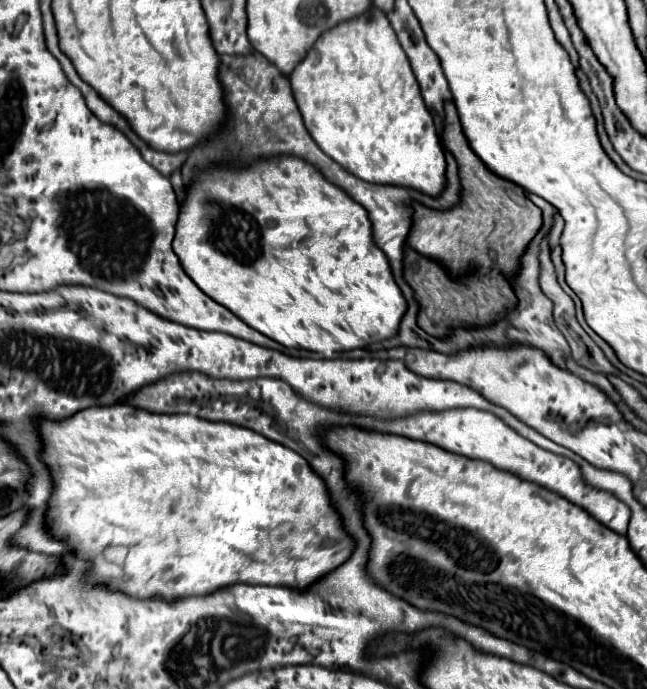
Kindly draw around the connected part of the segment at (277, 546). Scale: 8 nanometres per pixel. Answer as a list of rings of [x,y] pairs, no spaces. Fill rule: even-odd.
[[[114,404],[108,408],[88,408],[76,416],[70,416],[64,422],[44,422],[40,424],[40,434],[44,440],[44,462],[50,466],[56,484],[48,512],[48,524],[52,532],[56,534],[56,538],[74,544],[82,558],[94,562],[92,578],[100,582],[110,582],[114,588],[130,596],[150,598],[158,594],[166,600],[176,600],[184,596],[210,594],[218,588],[238,582],[308,592],[314,582],[336,570],[356,550],[356,540],[344,528],[344,520],[334,508],[324,478],[298,452],[272,442],[266,436],[252,432],[250,428],[240,428],[228,422],[208,422],[188,414],[152,414],[130,404]]]

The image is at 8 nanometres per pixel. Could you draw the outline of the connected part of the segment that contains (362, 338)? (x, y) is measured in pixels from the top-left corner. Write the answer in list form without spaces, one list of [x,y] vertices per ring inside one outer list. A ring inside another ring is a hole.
[[[278,156],[276,160],[258,160],[250,168],[244,170],[224,170],[214,168],[210,172],[202,172],[196,176],[194,184],[186,190],[186,200],[180,206],[180,220],[176,226],[176,238],[174,238],[174,252],[180,258],[182,268],[186,274],[194,280],[196,286],[202,288],[212,300],[226,306],[230,312],[234,312],[240,320],[244,320],[254,330],[266,334],[268,338],[276,340],[278,344],[286,348],[304,348],[310,352],[316,352],[320,356],[332,356],[334,352],[342,350],[354,350],[354,348],[366,348],[374,342],[382,342],[388,338],[398,336],[400,320],[404,318],[408,310],[408,302],[398,288],[392,270],[388,266],[388,260],[384,252],[374,244],[372,240],[372,228],[370,220],[366,216],[366,210],[350,200],[338,186],[330,184],[312,168],[308,162],[294,158],[294,156]]]

